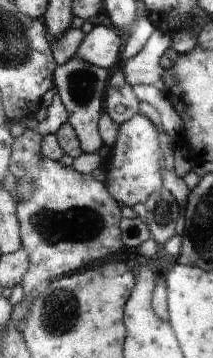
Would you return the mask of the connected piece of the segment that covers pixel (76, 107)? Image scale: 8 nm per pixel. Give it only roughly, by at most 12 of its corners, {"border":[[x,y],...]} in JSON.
{"border":[[77,56],[55,69],[55,92],[83,153],[97,132],[107,70]]}

